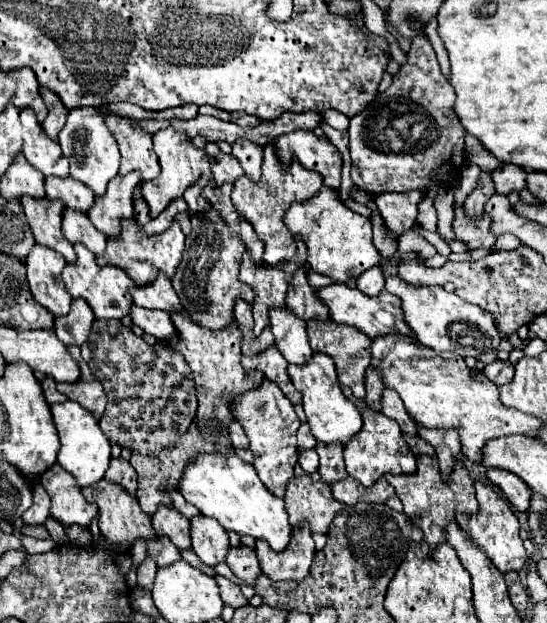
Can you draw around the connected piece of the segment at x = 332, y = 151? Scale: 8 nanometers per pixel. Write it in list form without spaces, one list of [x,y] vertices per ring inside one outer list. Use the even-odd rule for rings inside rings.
[[[290,132],[274,140],[274,146],[282,162],[288,162],[290,156],[296,156],[302,166],[320,172],[326,186],[334,190],[340,188],[342,156],[328,138],[320,138],[314,132]]]

